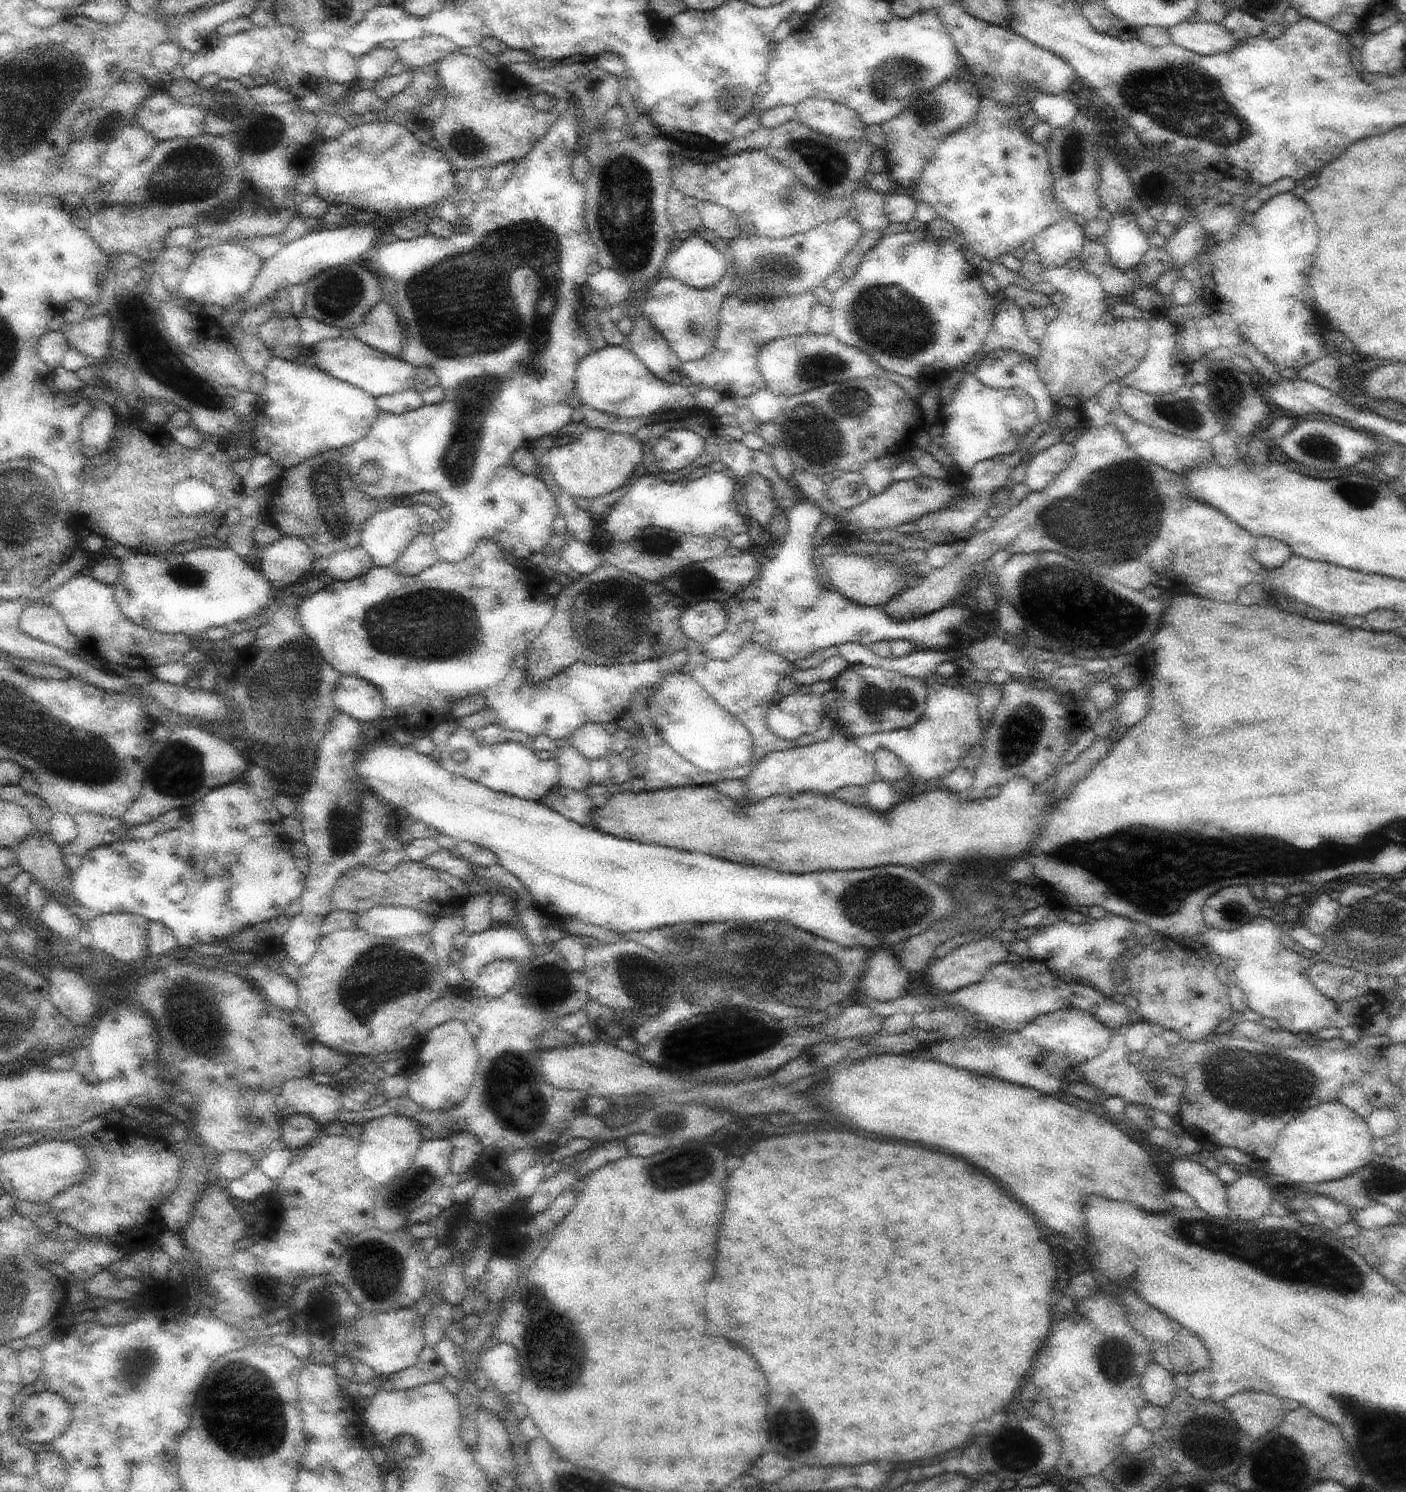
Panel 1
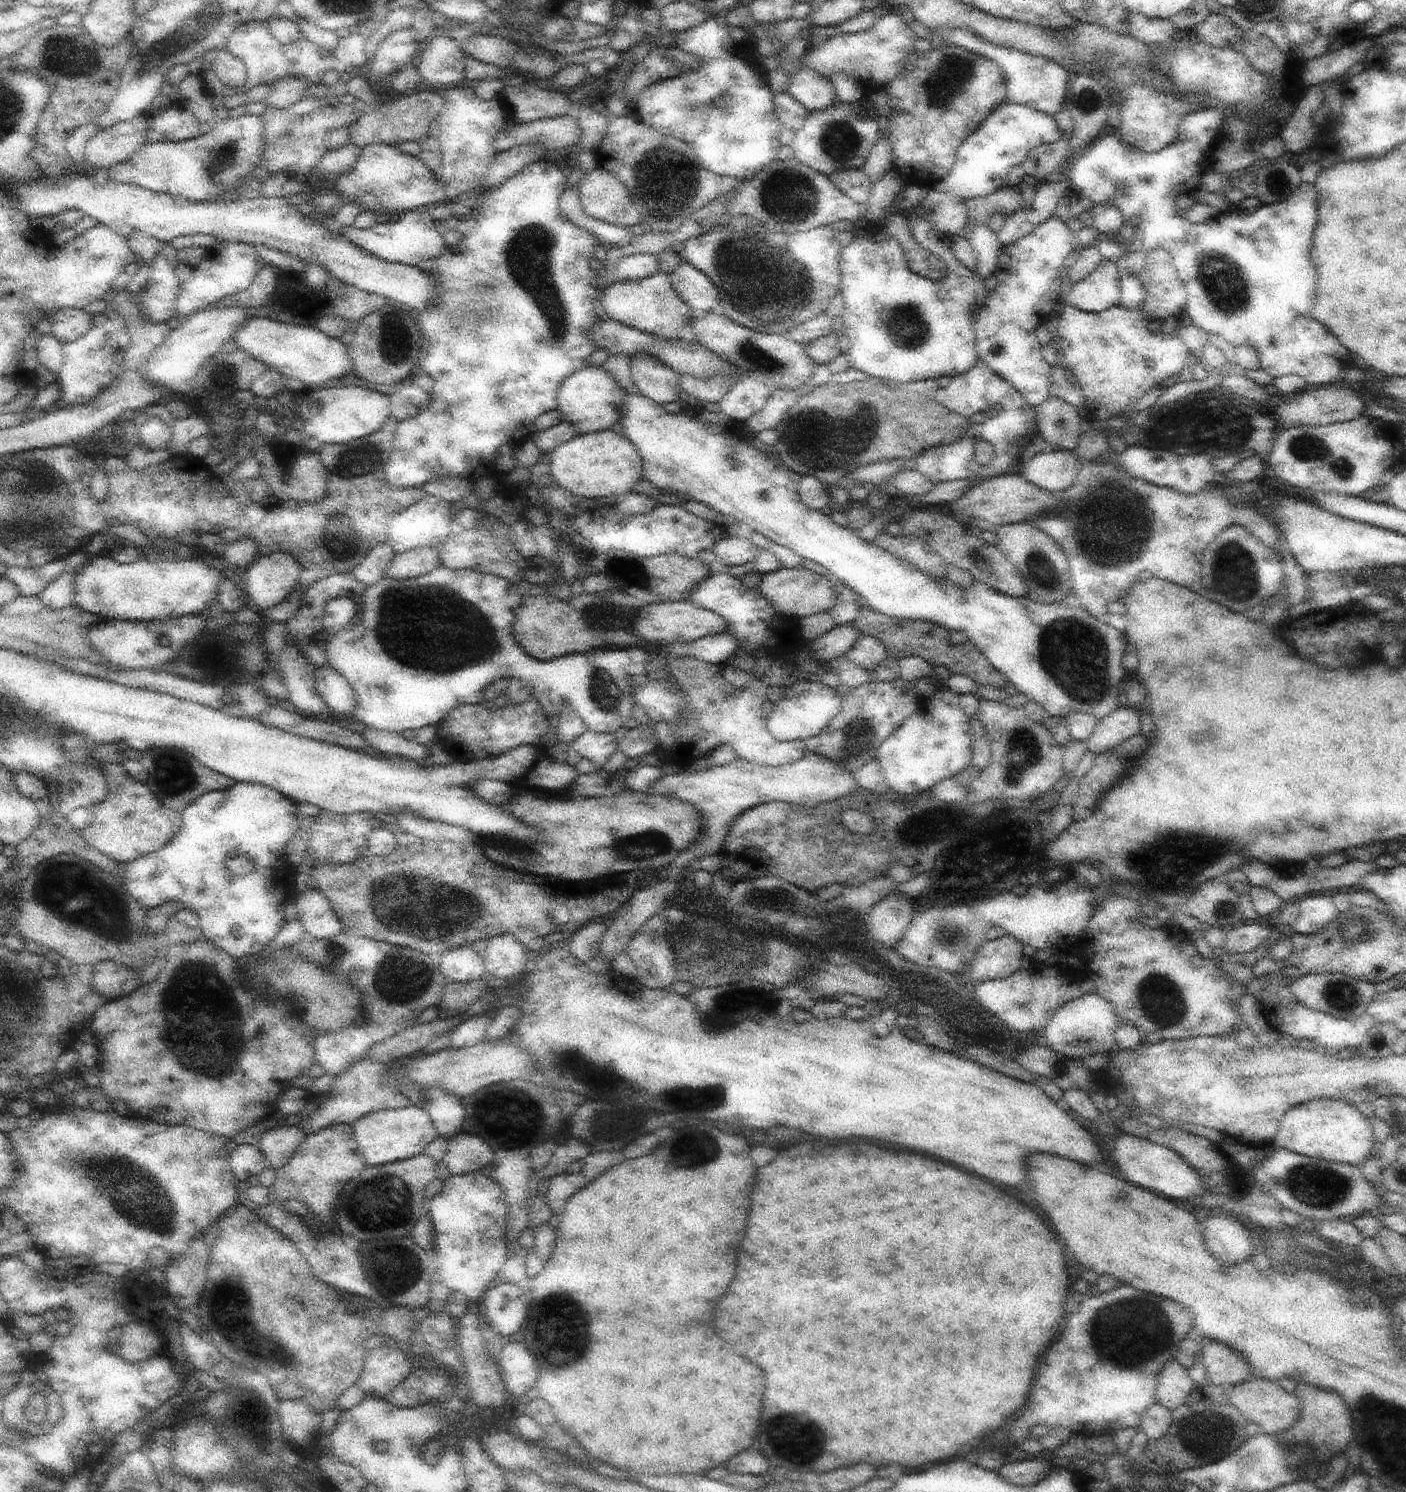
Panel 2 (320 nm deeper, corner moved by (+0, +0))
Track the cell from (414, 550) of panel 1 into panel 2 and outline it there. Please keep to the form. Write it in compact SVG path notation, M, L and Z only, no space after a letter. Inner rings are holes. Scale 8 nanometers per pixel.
M421 546L403 553L395 553L394 560L388 567L387 576L394 580L418 578L430 574L440 565L439 550Z

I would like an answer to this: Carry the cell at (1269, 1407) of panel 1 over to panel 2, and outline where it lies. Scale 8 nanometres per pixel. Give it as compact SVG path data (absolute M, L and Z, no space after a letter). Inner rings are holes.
M1260 1377L1233 1386L1229 1389L1229 1399L1246 1420L1256 1422L1261 1430L1268 1434L1283 1433L1296 1424L1302 1414L1301 1400L1295 1392L1287 1392L1278 1381Z

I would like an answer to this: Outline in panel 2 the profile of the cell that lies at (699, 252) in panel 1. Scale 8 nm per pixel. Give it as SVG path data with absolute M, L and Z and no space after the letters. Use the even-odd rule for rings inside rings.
M682 262L670 278L676 294L691 308L692 314L703 315L720 306L716 285L693 264Z

